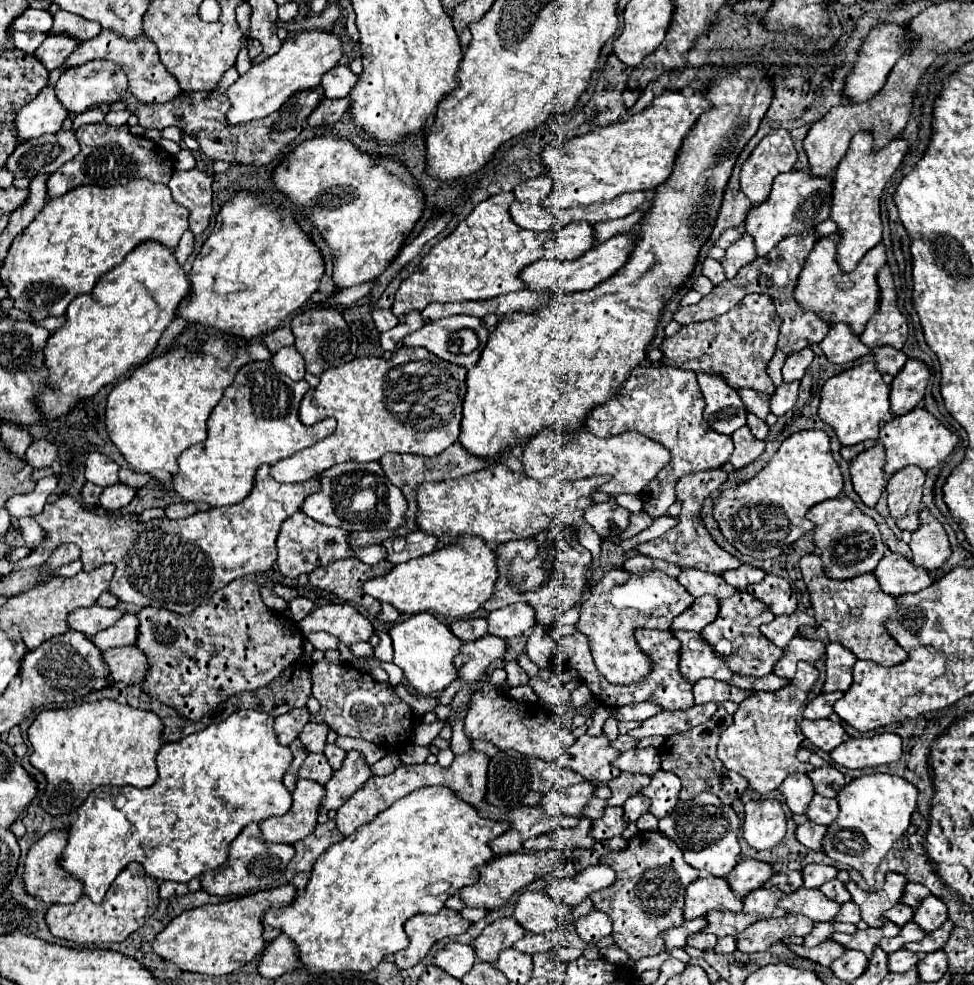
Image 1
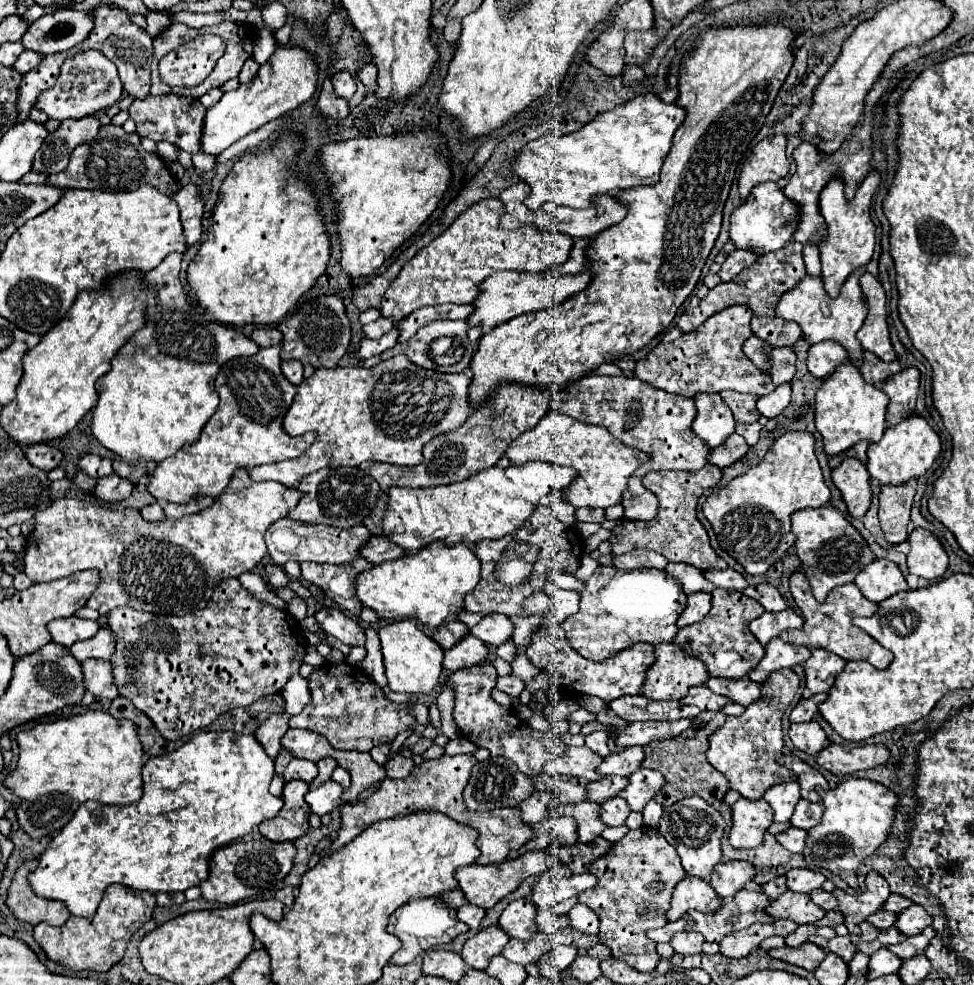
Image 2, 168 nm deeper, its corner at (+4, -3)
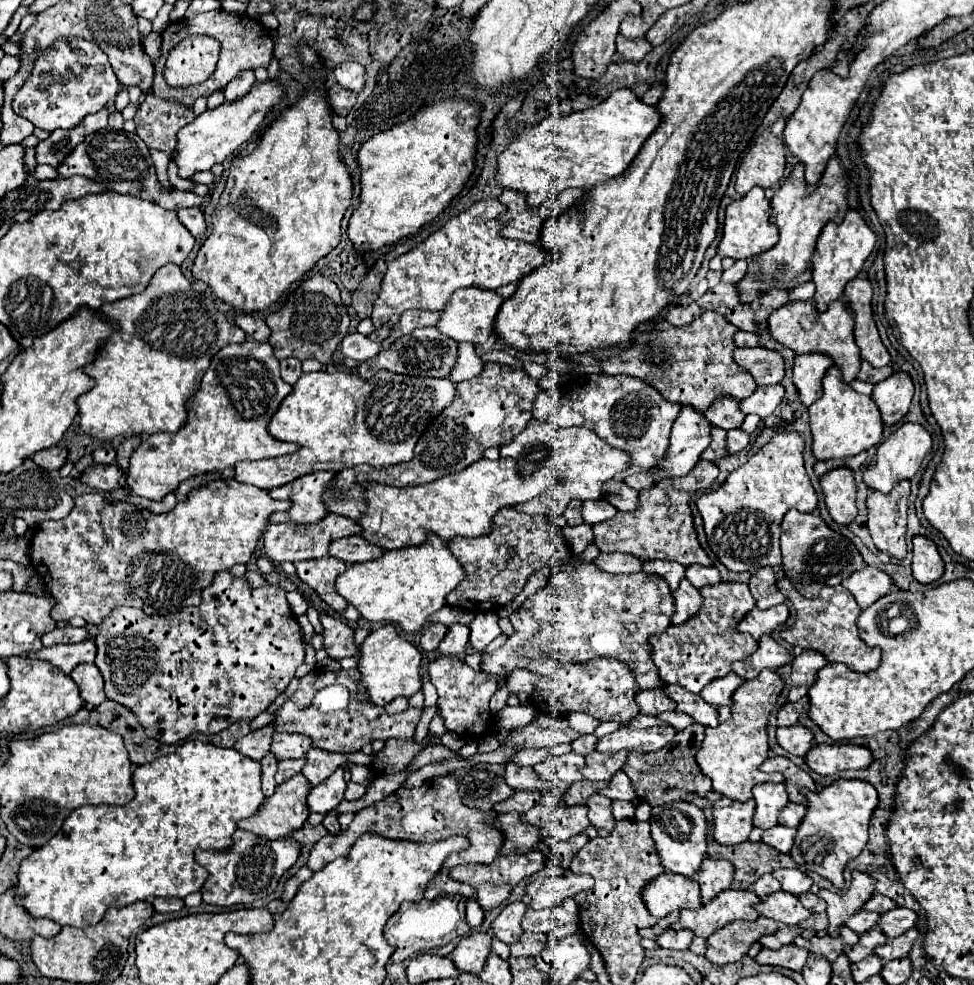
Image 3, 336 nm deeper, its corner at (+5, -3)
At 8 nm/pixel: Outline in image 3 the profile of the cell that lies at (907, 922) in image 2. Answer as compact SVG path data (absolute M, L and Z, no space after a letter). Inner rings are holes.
M900 906L900 908L894 908L894 910L888 910L888 912L880 914L876 928L878 928L882 934L886 934L886 936L896 938L896 936L900 936L902 932L910 930L914 924L916 924L916 914L914 914L912 910Z

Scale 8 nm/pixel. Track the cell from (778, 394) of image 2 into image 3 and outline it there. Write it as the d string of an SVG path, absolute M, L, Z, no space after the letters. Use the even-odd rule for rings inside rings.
M780 384L774 386L758 386L748 398L740 400L740 410L744 414L758 414L760 418L770 416L784 396L784 388Z

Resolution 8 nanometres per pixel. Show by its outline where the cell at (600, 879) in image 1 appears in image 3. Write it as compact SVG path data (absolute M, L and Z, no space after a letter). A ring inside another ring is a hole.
M564 874L560 878L546 878L546 880L538 878L526 886L526 898L528 898L528 906L532 910L542 910L542 908L562 904L564 898L574 896L592 886L594 886L592 876Z

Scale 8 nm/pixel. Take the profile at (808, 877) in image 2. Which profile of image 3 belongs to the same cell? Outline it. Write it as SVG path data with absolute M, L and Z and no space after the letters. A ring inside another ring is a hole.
M778 868L774 872L774 878L782 884L784 892L790 892L794 896L810 890L810 886L812 886L812 880L804 872L800 872L796 868Z

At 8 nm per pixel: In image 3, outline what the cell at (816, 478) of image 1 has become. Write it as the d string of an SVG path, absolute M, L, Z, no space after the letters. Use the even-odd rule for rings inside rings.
M784 432L776 434L768 444L764 444L746 464L736 468L726 482L708 494L702 494L696 500L696 506L700 510L704 532L708 538L708 544L716 558L732 572L754 572L764 566L780 566L782 554L780 554L780 522L784 514L790 508L796 508L798 512L814 512L818 504L818 496L810 484L810 478L804 468L804 438L798 432Z

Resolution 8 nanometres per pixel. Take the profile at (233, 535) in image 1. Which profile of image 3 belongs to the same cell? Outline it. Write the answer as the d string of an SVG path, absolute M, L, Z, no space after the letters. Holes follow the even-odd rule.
M234 478L208 482L192 490L186 500L166 514L154 514L128 502L108 504L98 492L80 494L66 518L40 524L32 538L32 566L42 574L50 596L56 600L50 612L54 620L82 616L98 626L116 606L134 606L146 614L172 614L186 606L198 606L202 590L210 586L216 572L230 570L234 564L246 564L268 516L288 508L290 500L272 500L266 490L240 484Z

